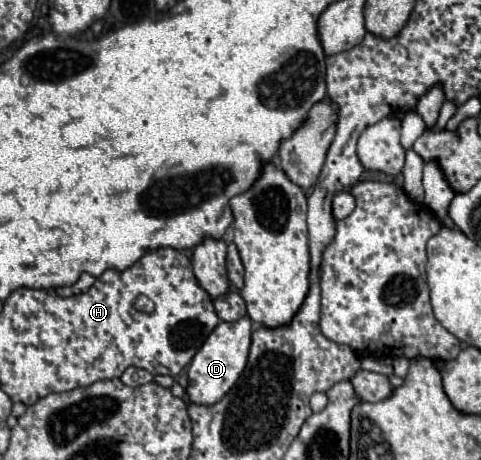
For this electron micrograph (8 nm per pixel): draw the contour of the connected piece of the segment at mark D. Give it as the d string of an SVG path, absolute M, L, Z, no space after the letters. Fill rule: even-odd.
M243 316L237 322L219 322L215 330L207 336L203 346L197 350L193 356L187 376L189 376L189 386L187 386L187 396L193 404L215 404L219 402L231 386L239 380L247 356L249 356L249 346L251 346L251 320L249 316Z

